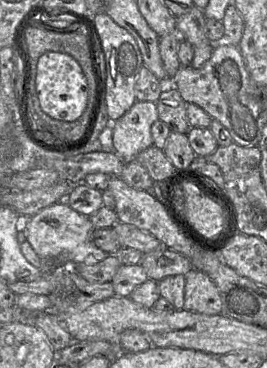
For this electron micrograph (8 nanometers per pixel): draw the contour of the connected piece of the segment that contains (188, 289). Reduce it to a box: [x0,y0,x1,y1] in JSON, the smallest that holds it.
[183,268,222,315]

